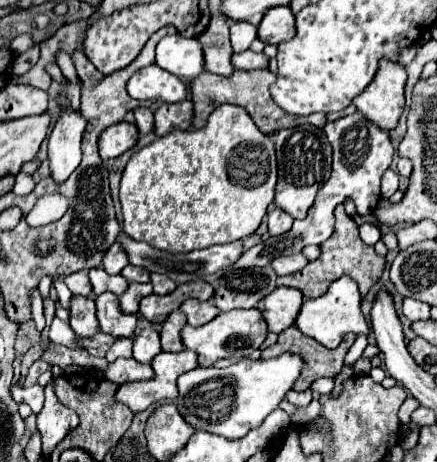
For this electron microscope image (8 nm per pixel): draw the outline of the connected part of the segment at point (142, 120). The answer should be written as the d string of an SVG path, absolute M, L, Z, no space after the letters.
M138 107L134 111L134 117L136 117L136 127L140 131L140 135L146 135L152 131L154 123L152 123L152 111L146 109L146 107Z

